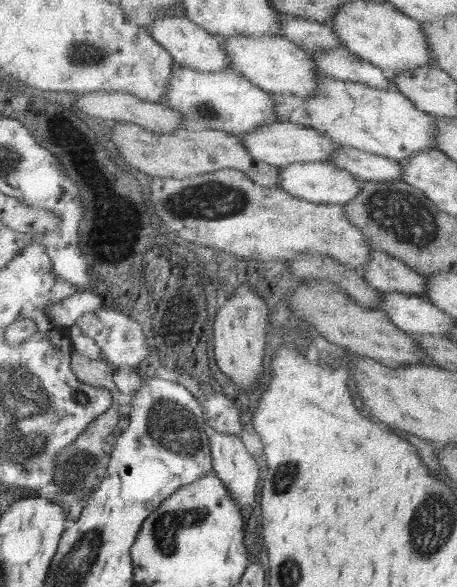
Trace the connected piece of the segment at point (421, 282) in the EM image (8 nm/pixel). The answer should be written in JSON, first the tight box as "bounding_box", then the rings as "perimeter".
{"bounding_box":[358,252,427,296],"perimeter":[[[371,252],[369,262],[358,271],[363,272],[365,283],[369,287],[381,293],[399,292],[425,296],[427,292],[427,277],[386,252]]]}

